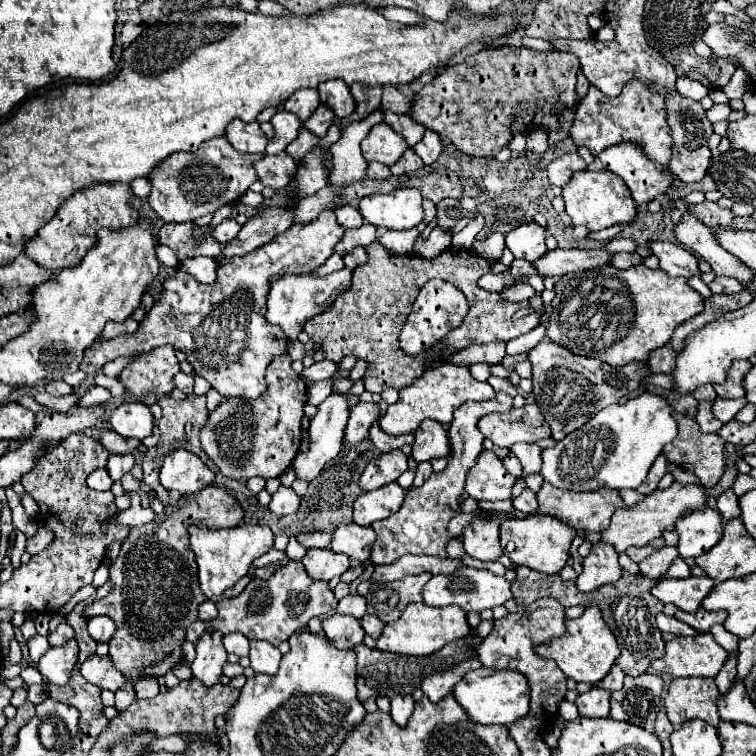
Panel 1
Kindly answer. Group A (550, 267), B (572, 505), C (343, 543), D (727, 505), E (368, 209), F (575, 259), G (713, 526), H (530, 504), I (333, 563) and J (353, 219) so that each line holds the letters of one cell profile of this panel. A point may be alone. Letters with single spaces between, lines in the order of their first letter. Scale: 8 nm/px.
A F
B
C
D
E
G
H
I
J

